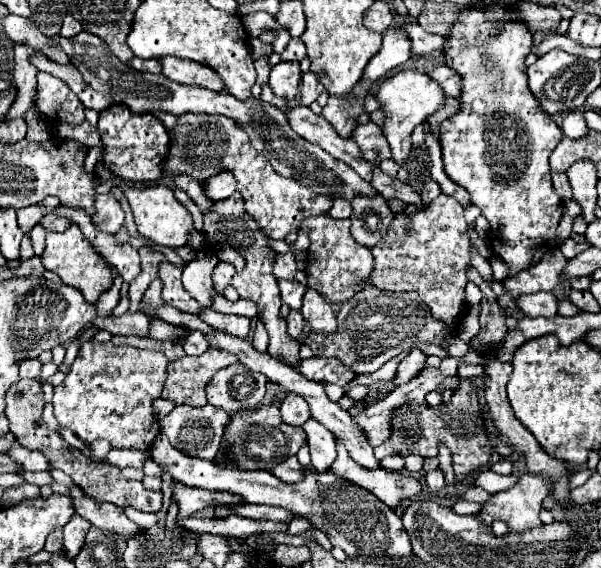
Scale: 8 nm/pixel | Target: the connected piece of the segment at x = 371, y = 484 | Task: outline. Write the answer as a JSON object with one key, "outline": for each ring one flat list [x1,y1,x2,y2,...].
{"outline":[[337,438,336,442,337,460,329,472,373,492,381,502,385,502,393,510,401,504,401,500,415,498,421,494,421,490,423,490,421,482,415,480,413,476,409,476,407,472,387,472,381,468,377,468,377,470,361,468,359,464,355,464,351,460,343,442]]}

